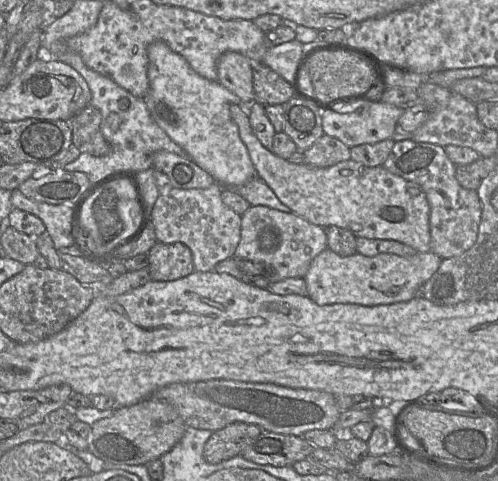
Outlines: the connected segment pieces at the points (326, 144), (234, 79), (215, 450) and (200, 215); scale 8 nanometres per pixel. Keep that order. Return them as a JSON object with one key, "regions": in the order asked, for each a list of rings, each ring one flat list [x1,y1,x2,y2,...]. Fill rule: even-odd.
{"regions":[[[323,134,304,150,304,164,318,168,333,166,350,159,350,148,335,137]],[[228,51,217,61,218,81,237,95,241,101,250,105,255,101,253,88,253,63,245,55]],[[242,422,214,431,204,445,204,459,210,464,218,464,238,456,263,431,258,425]],[[216,182,208,188,172,188,167,195,159,195,150,213,157,241,161,243,181,242,185,244,192,252,196,271,212,271,220,261,234,257,240,242,241,215,223,203,221,198,222,190,223,186]]]}

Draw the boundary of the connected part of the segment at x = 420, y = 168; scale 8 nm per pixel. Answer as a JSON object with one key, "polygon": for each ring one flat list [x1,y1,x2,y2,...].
{"polygon":[[412,139,396,141,382,166,391,173,418,184,425,192,430,206,430,252,441,259,448,259,462,254,474,245,482,205,475,190,463,188,456,180,456,165,449,160,444,147]]}

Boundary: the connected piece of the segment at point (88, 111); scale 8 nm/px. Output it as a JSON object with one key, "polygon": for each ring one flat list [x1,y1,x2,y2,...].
{"polygon":[[92,105,86,106,69,121,72,131,72,145,81,153,97,157,109,154,111,146,101,134,101,122,100,111]]}

